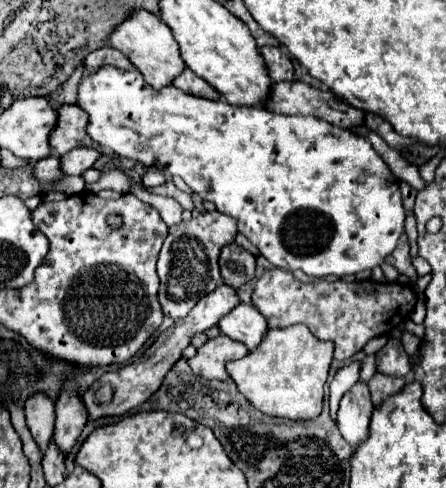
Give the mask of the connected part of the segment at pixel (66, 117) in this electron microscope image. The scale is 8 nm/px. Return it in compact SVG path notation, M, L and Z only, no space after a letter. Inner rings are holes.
M64 104L58 110L58 116L60 116L58 126L50 136L50 144L52 144L52 150L54 150L56 156L62 156L62 154L66 154L66 152L70 152L72 148L78 148L78 146L88 146L88 148L102 150L86 134L88 114L80 106Z

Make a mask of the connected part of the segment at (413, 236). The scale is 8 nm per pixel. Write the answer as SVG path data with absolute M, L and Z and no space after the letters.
M406 211L405 233L408 236L410 255L412 257L419 256L417 245L418 232L416 228L416 219L412 211Z

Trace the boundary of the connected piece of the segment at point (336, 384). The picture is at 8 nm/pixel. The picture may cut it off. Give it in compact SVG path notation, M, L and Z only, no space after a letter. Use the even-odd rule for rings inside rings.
M350 362L344 368L340 368L330 384L330 414L332 418L336 418L336 408L340 402L340 396L344 396L344 392L348 392L348 388L352 388L352 384L358 382L360 378L360 362Z

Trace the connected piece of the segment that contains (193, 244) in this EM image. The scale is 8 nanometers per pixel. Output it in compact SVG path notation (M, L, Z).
M220 212L198 214L188 222L170 226L170 234L164 240L160 258L158 258L158 276L160 276L160 304L164 314L172 320L184 318L196 302L222 284L218 256L226 244L232 244L238 234L238 224L230 216Z

